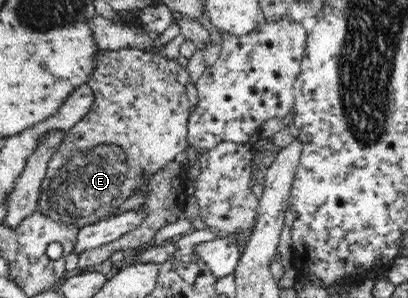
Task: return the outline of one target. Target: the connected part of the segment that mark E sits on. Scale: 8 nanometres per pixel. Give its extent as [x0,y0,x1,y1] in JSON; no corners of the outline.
[37,48,192,228]

